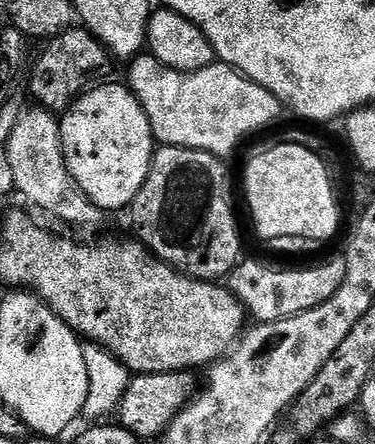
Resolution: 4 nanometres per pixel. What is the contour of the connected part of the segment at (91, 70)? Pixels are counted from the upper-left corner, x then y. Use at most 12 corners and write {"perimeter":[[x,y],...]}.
{"perimeter":[[82,26],[46,41],[31,68],[38,107],[62,114],[107,68]]}

